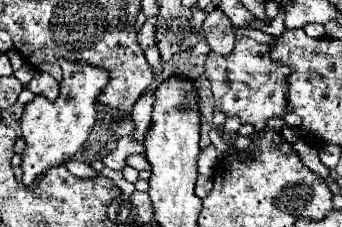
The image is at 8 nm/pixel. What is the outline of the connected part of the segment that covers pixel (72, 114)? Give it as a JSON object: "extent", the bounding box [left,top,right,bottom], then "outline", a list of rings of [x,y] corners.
{"extent":[21,58,109,186],"outline":[[[59,58],[59,64],[63,68],[63,80],[59,82],[57,100],[51,102],[45,96],[35,96],[25,106],[25,112],[21,118],[23,138],[27,142],[27,148],[21,154],[25,186],[31,186],[35,178],[47,172],[49,168],[63,164],[83,146],[83,142],[89,138],[89,132],[95,124],[97,98],[105,90],[105,84],[109,82],[109,72],[105,68],[91,66],[87,62],[71,62],[67,58]]]}

